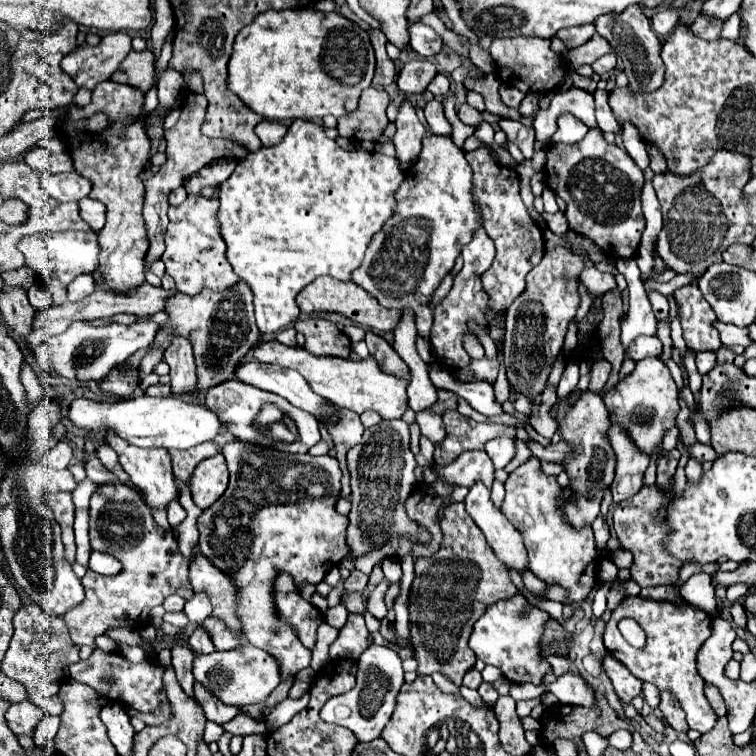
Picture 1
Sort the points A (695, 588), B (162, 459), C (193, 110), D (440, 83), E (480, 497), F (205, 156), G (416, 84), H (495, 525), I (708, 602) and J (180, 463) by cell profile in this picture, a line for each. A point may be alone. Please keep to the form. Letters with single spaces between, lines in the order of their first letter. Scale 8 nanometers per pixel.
A I
B
C F
D
E H
G
J

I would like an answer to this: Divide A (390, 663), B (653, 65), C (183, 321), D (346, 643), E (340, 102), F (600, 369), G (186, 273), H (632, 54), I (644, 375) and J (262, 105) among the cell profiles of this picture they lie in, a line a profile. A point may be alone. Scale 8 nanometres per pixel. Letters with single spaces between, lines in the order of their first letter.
A
B H
C
D
E J
F
G
I

